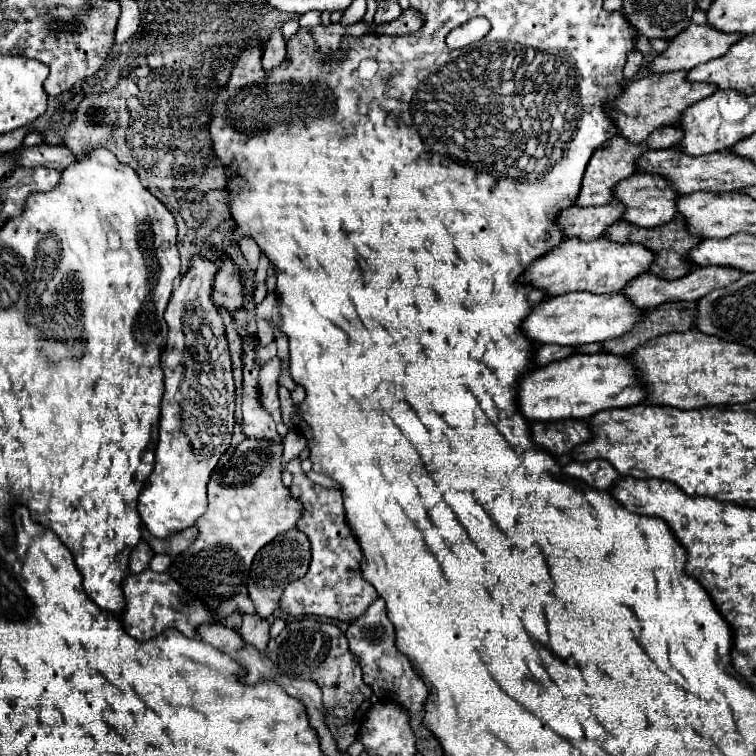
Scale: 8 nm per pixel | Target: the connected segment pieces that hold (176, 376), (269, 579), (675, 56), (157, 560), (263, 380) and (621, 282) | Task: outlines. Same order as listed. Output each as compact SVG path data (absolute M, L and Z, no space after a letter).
M202 256L192 258L192 266L188 274L180 280L178 288L172 292L172 298L166 308L166 324L168 324L168 340L162 352L162 370L164 370L164 400L160 414L160 440L156 448L154 470L148 476L144 490L138 498L138 512L148 528L148 532L156 538L172 536L174 532L182 532L188 526L194 526L196 520L208 508L208 482L210 474L216 468L220 456L230 448L232 430L234 430L234 380L230 368L230 352L224 334L224 324L210 300L210 284L214 280L216 264Z
M298 528L276 536L272 542L268 542L256 554L256 558L252 562L252 568L250 568L248 592L250 592L250 598L252 598L254 606L256 606L258 616L268 618L278 608L280 596L284 592L284 586L288 582L294 582L294 580L302 578L308 572L308 564L310 564L310 540Z
M690 24L686 32L670 40L670 46L666 52L658 54L650 68L654 72L674 72L674 70L692 70L698 64L704 64L708 60L720 58L730 50L732 44L736 44L742 38L742 34L736 32L718 32L714 28L696 26Z
M156 554L154 560L150 562L150 570L154 572L166 572L170 568L170 556L166 554Z
M272 358L268 360L262 370L260 370L260 396L262 396L262 406L266 406L268 412L274 412L280 408L280 400L278 400L278 380L282 374L282 362L280 358Z
M568 238L562 242L562 246L554 248L554 252L548 252L546 256L534 260L530 268L526 270L526 276L520 278L526 280L526 284L536 284L536 288L542 288L548 292L548 296L560 296L574 290L588 290L592 294L612 294L622 292L634 278L650 272L656 256L650 252L650 248L644 248L644 244L618 244L608 238L598 240L580 240L580 238Z

